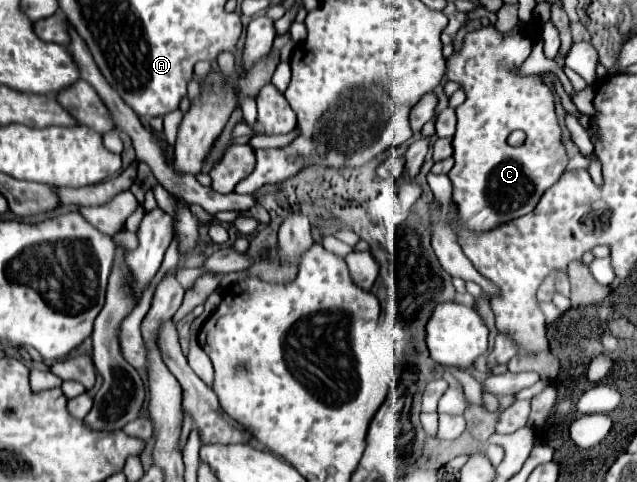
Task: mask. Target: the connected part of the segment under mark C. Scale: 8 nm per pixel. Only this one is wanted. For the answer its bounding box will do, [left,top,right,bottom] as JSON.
[447,26,569,232]

